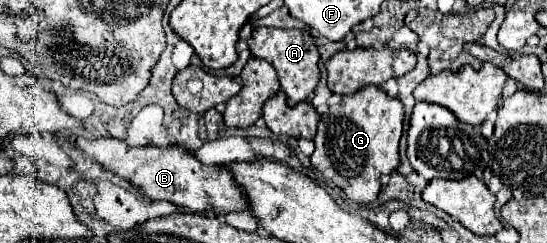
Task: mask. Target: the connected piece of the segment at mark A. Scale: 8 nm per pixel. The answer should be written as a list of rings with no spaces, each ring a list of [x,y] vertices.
[[[255,28],[251,38],[247,40],[253,56],[267,60],[273,64],[279,76],[281,90],[287,94],[287,104],[295,106],[313,94],[319,82],[319,50],[315,46],[313,36],[307,30],[283,30],[283,28]]]

